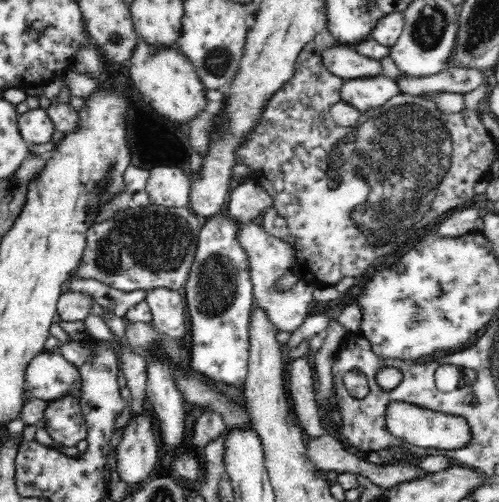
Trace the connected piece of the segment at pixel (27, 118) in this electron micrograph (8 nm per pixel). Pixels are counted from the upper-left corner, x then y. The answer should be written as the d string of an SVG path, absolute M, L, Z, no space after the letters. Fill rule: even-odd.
M40 107L19 115L18 124L21 136L28 145L49 142L57 132L46 110Z

